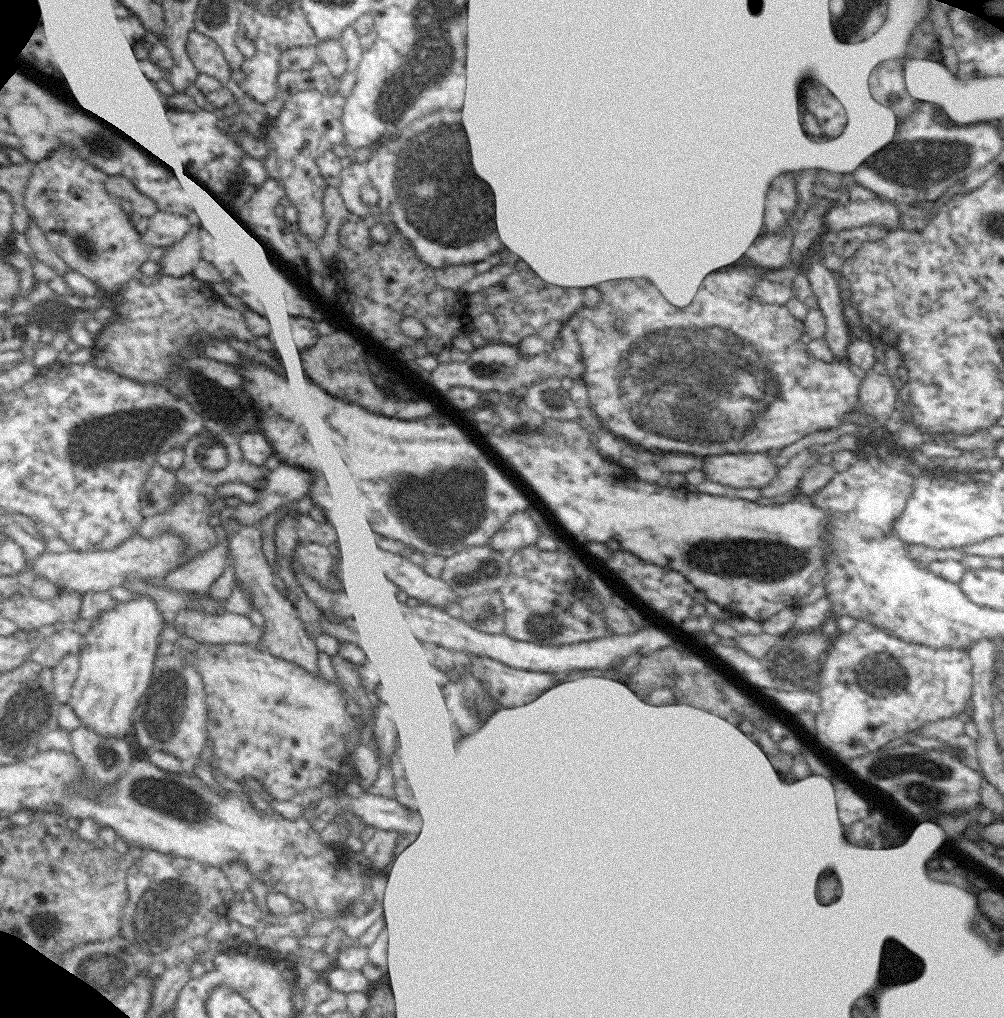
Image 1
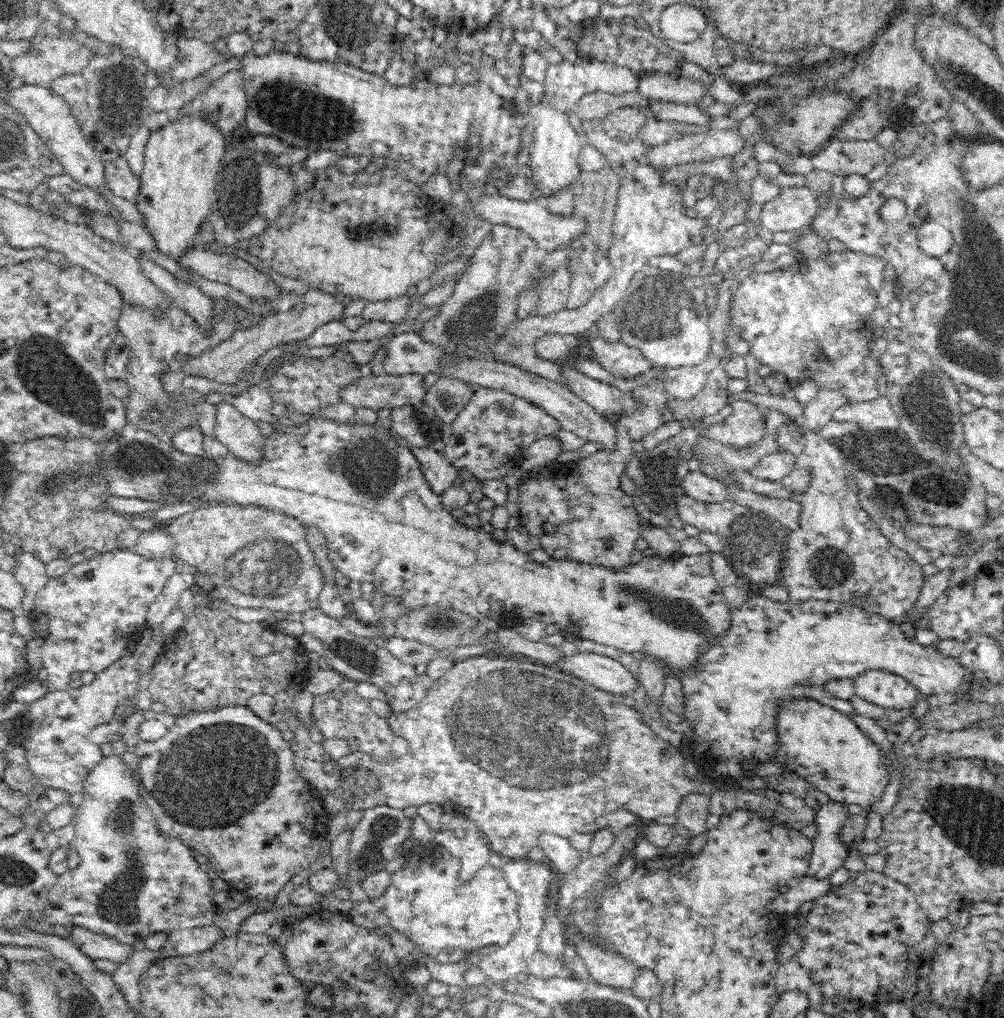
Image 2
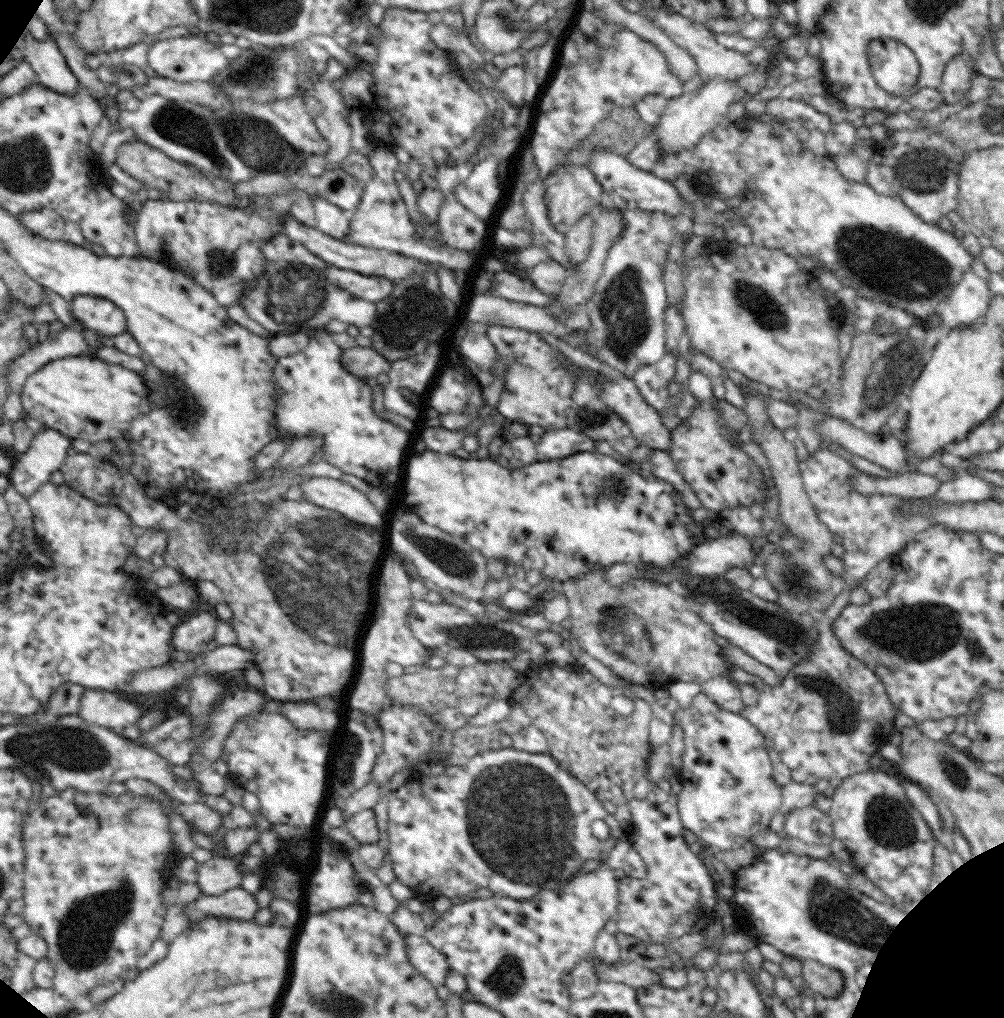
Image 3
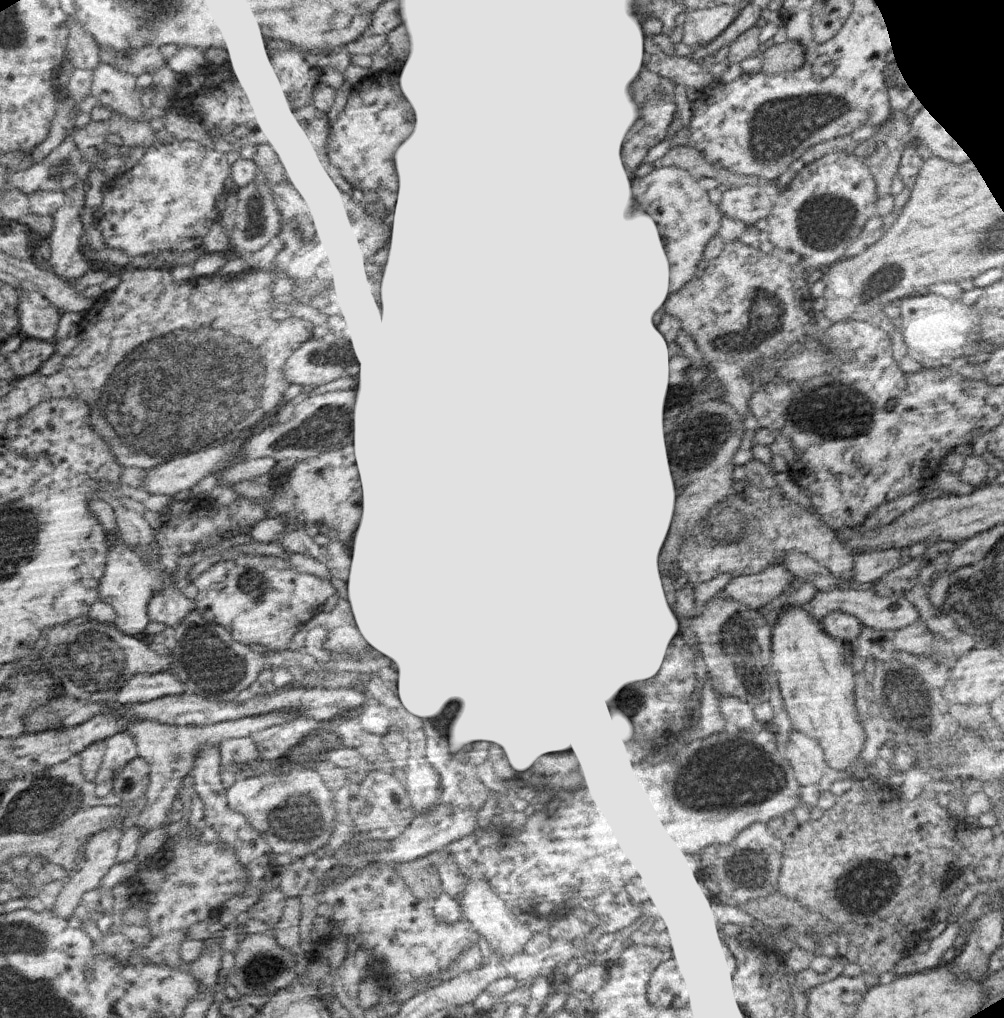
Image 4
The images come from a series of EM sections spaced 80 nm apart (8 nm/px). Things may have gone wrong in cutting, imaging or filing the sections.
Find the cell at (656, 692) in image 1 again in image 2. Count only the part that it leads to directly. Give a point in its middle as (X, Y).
(597, 523)

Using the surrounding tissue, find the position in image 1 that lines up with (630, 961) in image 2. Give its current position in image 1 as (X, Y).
(897, 228)

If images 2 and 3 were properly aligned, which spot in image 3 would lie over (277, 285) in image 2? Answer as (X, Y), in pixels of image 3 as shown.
(802, 414)

